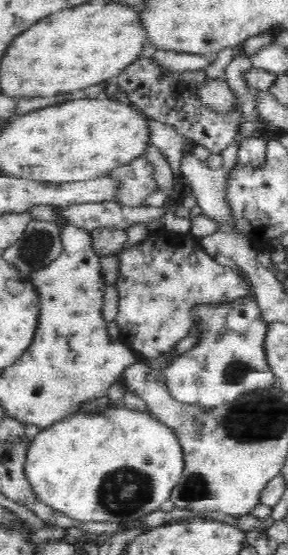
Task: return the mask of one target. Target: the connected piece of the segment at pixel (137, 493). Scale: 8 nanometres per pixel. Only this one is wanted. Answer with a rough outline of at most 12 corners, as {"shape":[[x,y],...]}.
{"shape":[[149,412],[74,413],[29,441],[41,502],[139,521],[184,470]]}

